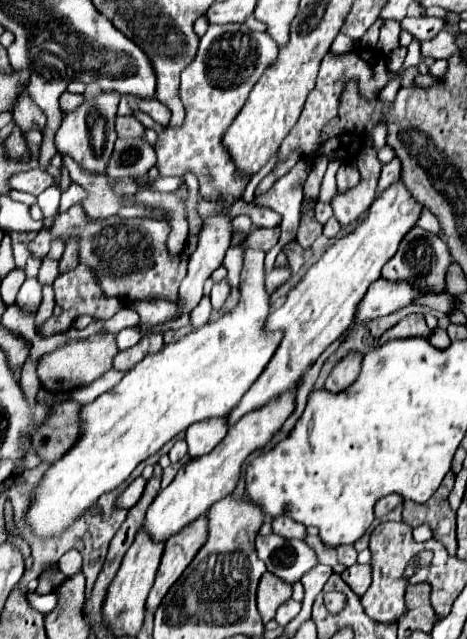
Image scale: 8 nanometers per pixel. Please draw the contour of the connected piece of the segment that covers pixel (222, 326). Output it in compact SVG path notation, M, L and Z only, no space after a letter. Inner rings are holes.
M245 250L241 280L239 280L239 302L237 306L223 314L217 322L207 322L205 326L181 336L175 342L169 342L155 356L147 356L133 370L129 370L123 380L99 396L95 402L85 404L81 410L81 438L79 442L57 460L43 476L39 486L33 492L33 504L27 512L27 524L35 534L53 536L63 532L69 524L75 522L101 494L111 492L119 484L123 484L129 474L151 454L161 450L173 436L185 432L191 424L219 418L229 414L243 394L251 388L251 384L261 376L269 360L273 358L283 332L269 332L265 328L265 320L269 316L269 294L265 290L265 272L263 272L263 252ZM245 276L249 276L249 286L257 284L261 288L245 288Z

